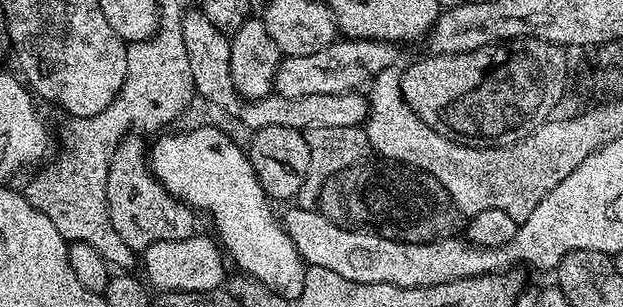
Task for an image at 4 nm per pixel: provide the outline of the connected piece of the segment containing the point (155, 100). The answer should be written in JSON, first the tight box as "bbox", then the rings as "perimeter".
{"bbox":[21,65,194,269],"perimeter":[[[186,65],[128,70],[123,88],[100,115],[66,120],[68,123],[60,129],[59,139],[57,135],[57,143],[63,148],[55,159],[55,167],[44,166],[44,171],[36,179],[29,180],[27,188],[22,188],[21,193],[33,209],[45,213],[45,217],[57,225],[57,233],[61,233],[64,239],[72,244],[92,246],[112,268],[131,269],[137,263],[136,252],[121,241],[109,217],[109,161],[121,140],[136,129],[148,133],[170,128],[167,126],[190,105],[194,95],[193,73]]]}

